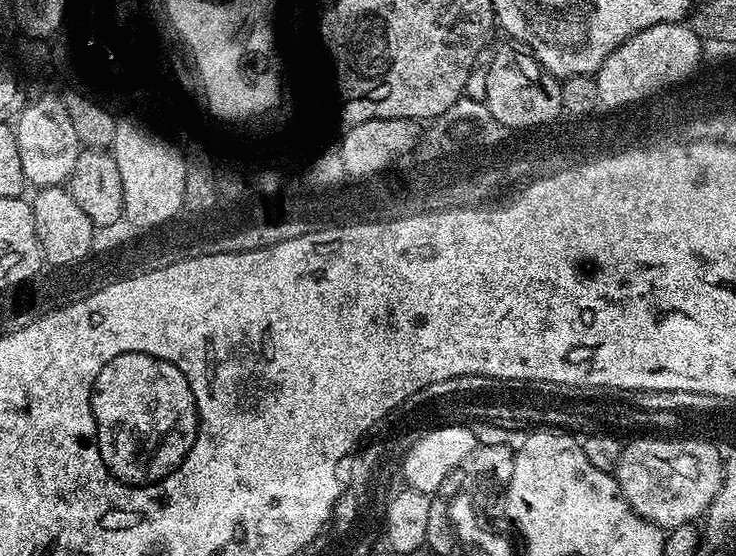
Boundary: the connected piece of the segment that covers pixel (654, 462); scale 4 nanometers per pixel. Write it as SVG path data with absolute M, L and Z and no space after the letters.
M633 438L627 442L614 473L624 501L661 530L699 521L720 480L716 452L707 444L639 443Z

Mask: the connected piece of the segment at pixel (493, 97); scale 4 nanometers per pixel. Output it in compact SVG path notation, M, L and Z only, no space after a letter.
M502 49L488 68L488 112L506 127L509 124L536 124L537 121L548 120L557 112L557 91L561 87L557 77L545 70L531 52L519 51Z

